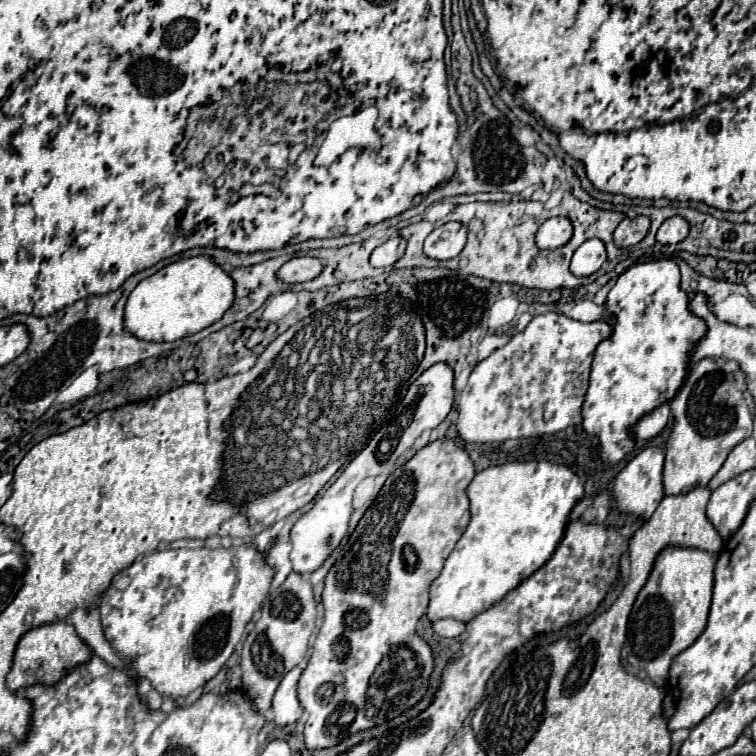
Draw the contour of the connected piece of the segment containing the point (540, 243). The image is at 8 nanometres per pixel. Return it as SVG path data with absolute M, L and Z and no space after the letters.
M548 218L536 232L536 246L540 250L554 250L572 238L572 224L568 218Z

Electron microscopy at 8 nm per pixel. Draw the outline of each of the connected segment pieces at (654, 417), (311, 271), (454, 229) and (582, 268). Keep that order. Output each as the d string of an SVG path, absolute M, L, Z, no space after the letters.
M662 404L658 408L654 408L652 412L648 412L646 416L642 416L634 428L632 428L632 436L634 438L648 438L648 436L656 436L660 430L664 430L668 422L668 404Z
M294 256L292 260L288 260L276 272L276 278L282 280L282 282L286 282L286 284L298 284L298 282L306 282L306 280L316 278L320 274L320 268L324 268L324 266L316 258Z
M446 222L428 234L424 242L424 254L436 260L450 260L462 252L464 244L466 228L460 222Z
M590 238L576 248L576 252L572 256L570 270L574 276L590 276L600 270L604 260L606 260L604 242L598 238Z

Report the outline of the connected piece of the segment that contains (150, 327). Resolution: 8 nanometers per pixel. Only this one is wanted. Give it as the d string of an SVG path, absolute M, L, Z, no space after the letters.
M208 256L176 260L142 280L128 296L124 328L148 342L174 342L214 324L232 306L232 278Z

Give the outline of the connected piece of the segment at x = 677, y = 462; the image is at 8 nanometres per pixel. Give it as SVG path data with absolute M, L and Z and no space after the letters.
M716 360L690 364L686 380L670 402L674 414L672 434L666 442L664 492L668 496L684 494L692 488L706 486L722 468L730 450L752 436L752 414L744 394L734 386L734 378L724 374Z

